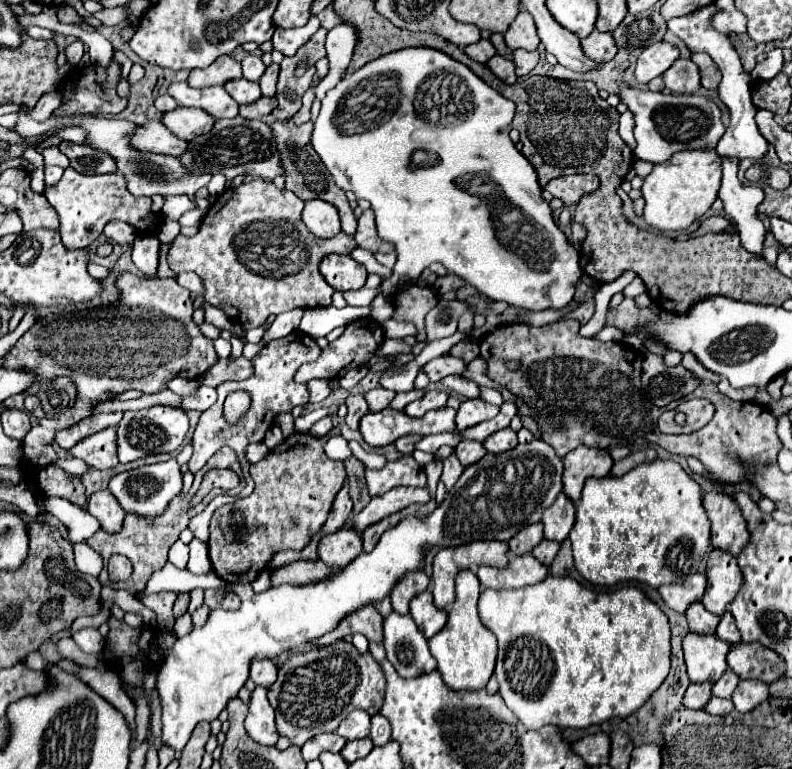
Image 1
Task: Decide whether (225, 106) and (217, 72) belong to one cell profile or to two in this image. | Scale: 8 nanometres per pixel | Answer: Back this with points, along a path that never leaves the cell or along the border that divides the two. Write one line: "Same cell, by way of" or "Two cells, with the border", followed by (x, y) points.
Two cells, with the border (187, 82), (188, 85), (190, 85), (190, 87), (196, 89), (205, 89), (206, 87), (213, 87), (214, 85), (224, 86)

